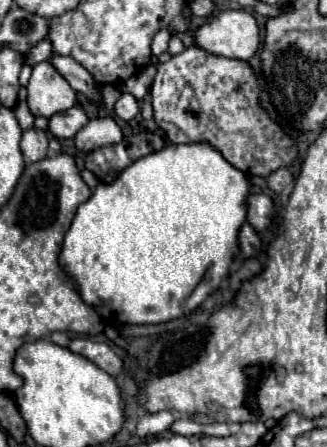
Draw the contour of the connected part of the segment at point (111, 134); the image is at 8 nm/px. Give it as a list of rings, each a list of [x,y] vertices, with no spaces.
[[[112,117],[92,119],[78,135],[76,135],[76,147],[80,151],[94,151],[104,145],[114,145],[122,141],[122,131],[116,125]]]

